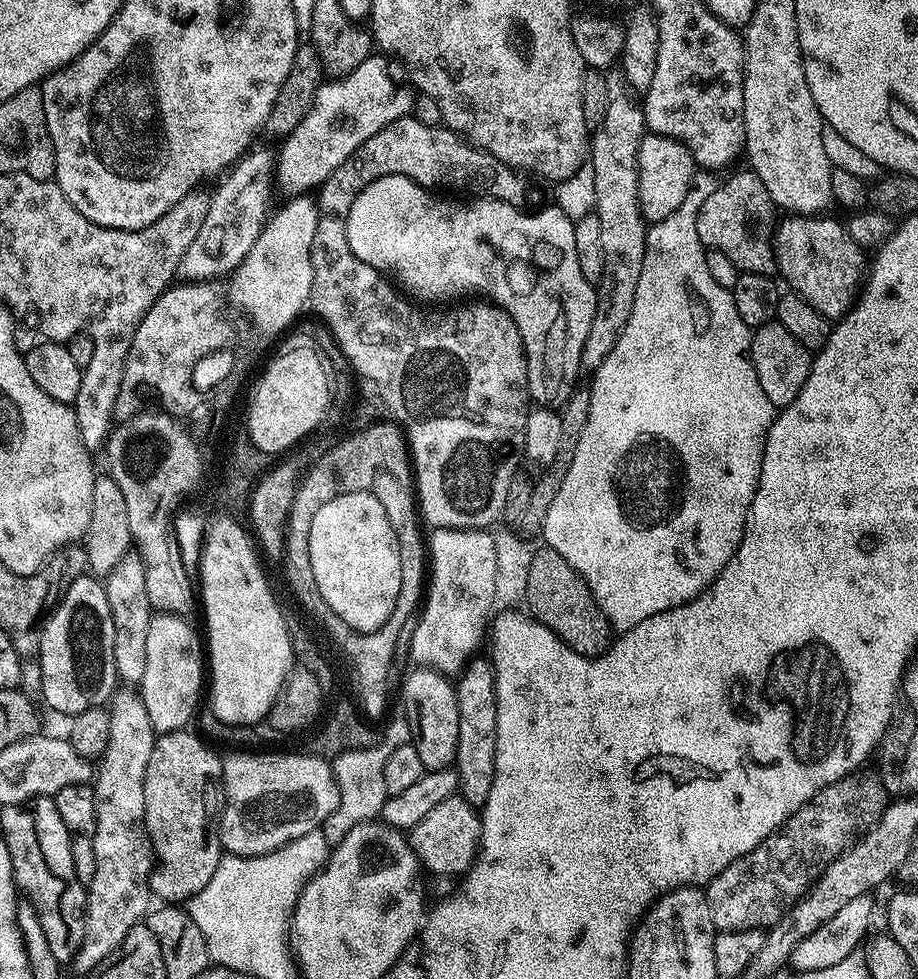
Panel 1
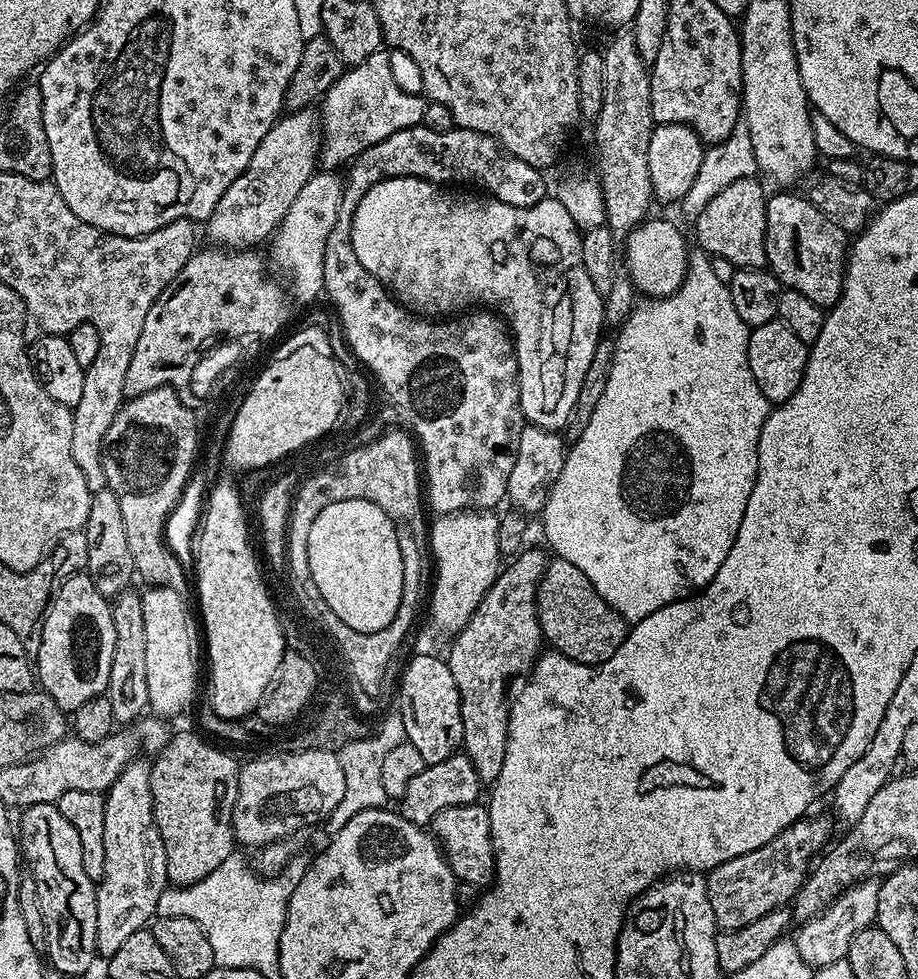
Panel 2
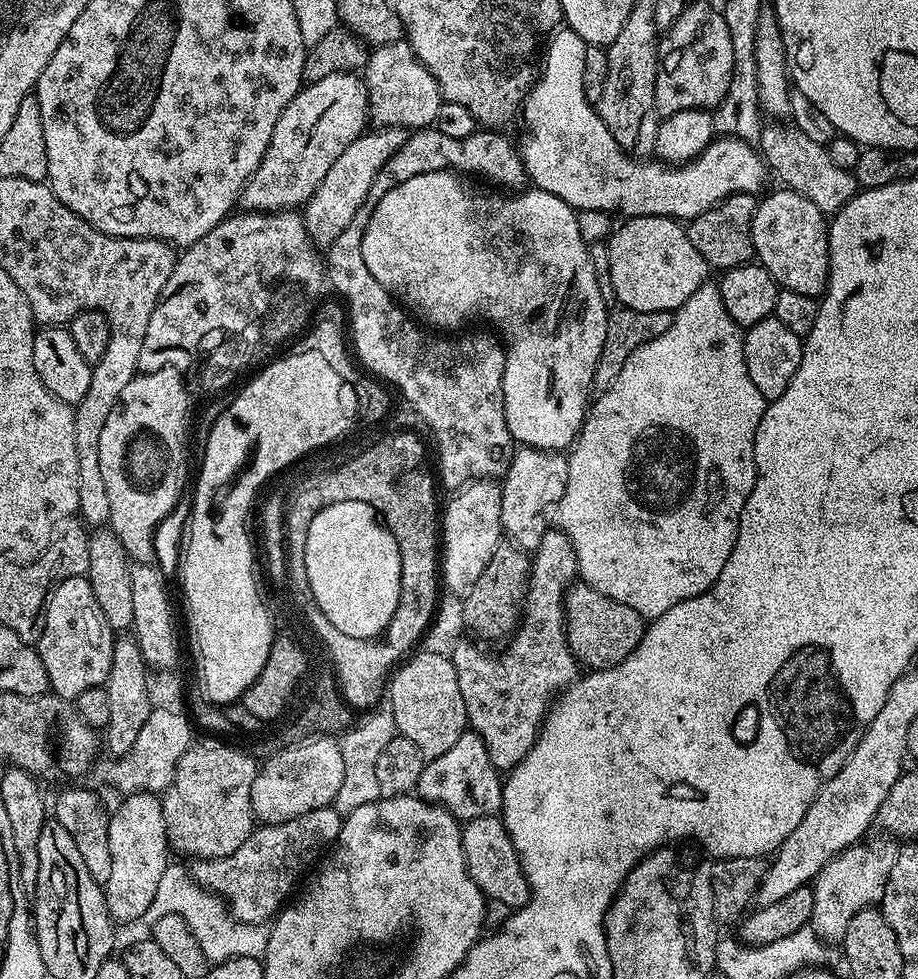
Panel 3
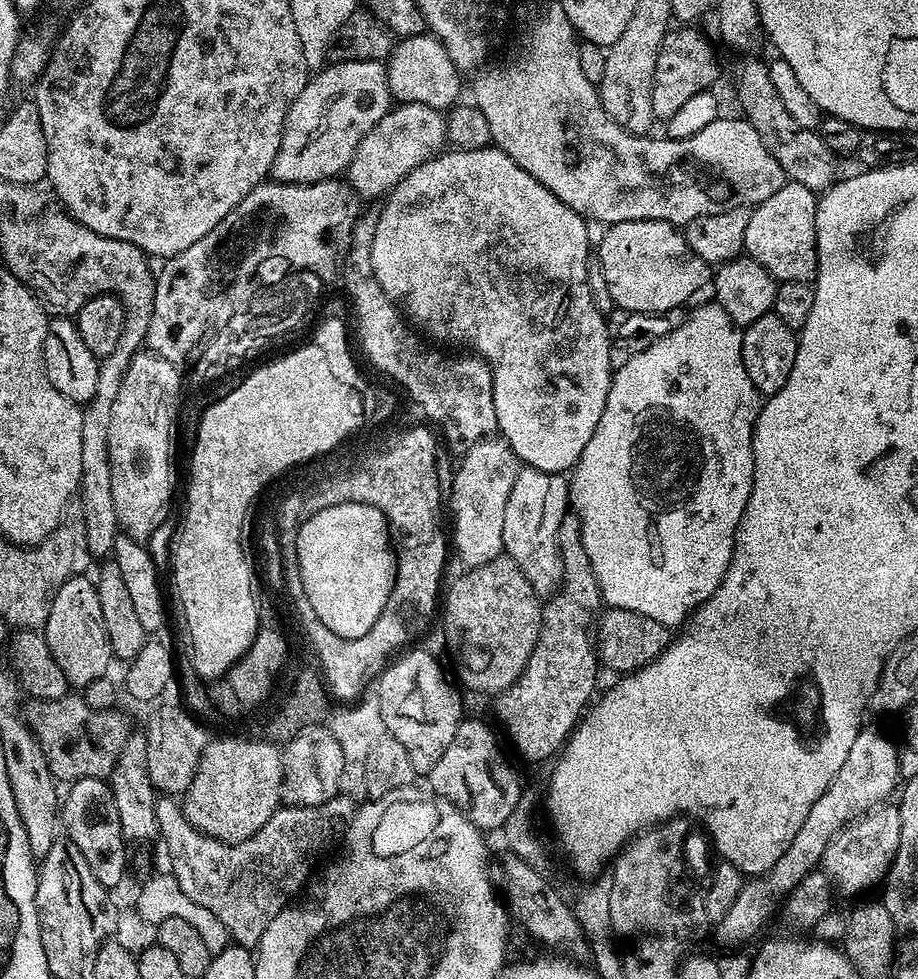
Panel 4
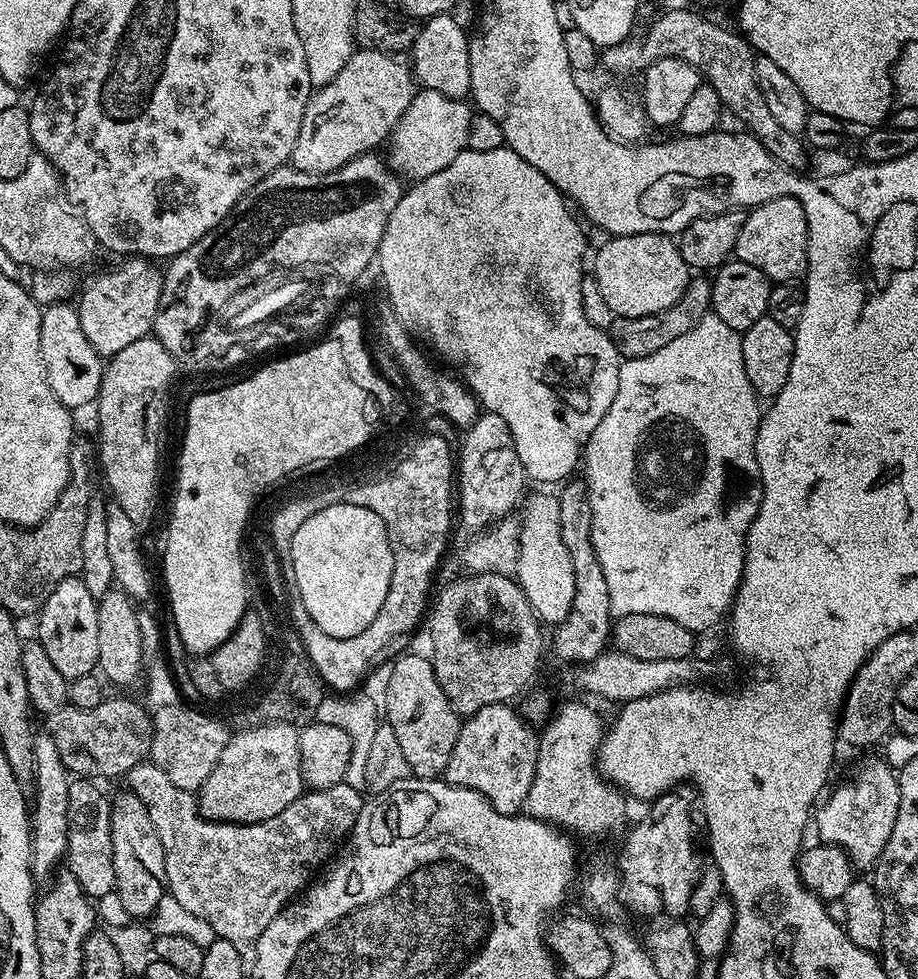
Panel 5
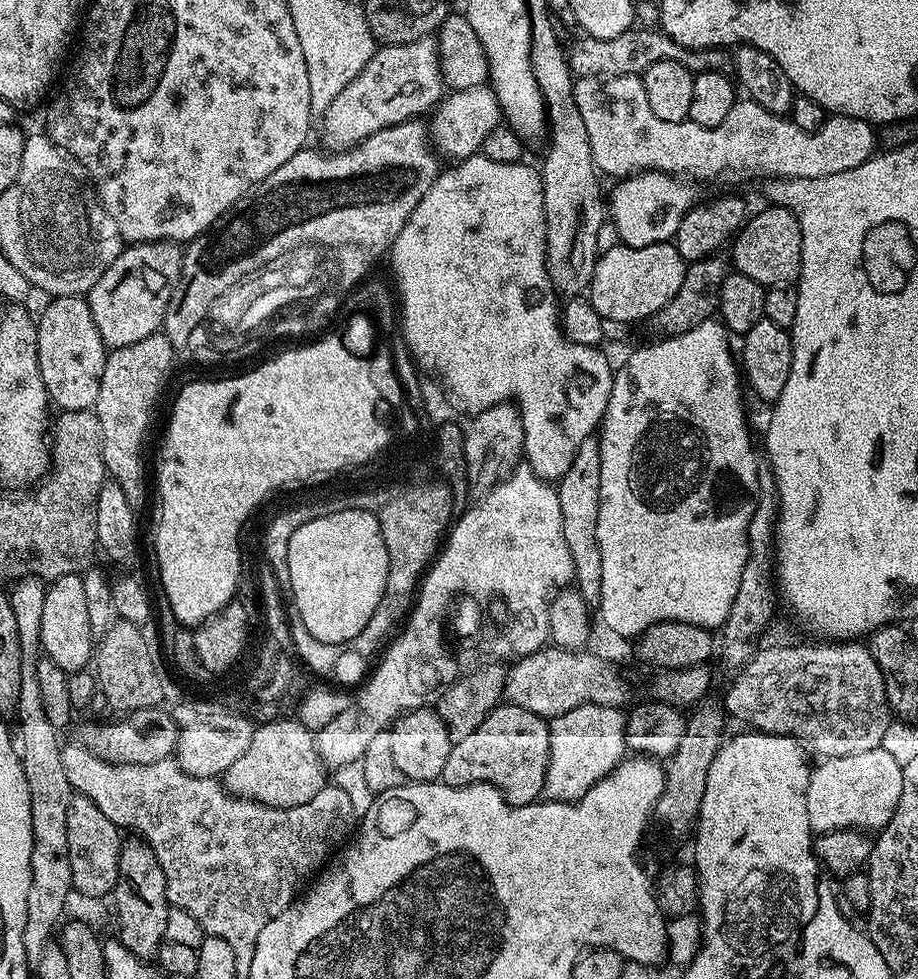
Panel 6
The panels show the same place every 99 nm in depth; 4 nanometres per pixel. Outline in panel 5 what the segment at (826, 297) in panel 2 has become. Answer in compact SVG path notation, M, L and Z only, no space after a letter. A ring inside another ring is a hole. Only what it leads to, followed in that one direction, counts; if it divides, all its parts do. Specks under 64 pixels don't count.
M783 196L751 209L742 222L734 256L742 262L750 262L750 266L758 266L773 282L799 281L808 271L808 231L802 202L793 196Z

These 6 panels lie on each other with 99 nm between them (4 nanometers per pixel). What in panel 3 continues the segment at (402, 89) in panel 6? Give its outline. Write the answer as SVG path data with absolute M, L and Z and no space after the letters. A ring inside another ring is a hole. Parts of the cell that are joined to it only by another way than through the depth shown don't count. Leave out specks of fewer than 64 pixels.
M343 72L330 74L330 78L318 78L313 84L305 83L300 92L282 110L278 118L278 126L274 126L274 134L270 134L270 146L266 146L266 154L254 170L254 174L246 182L240 192L239 207L254 212L282 212L296 210L307 204L308 200L322 186L322 178L330 171L330 166L342 158L342 150L350 146L359 136L363 136L369 127L368 87L359 75Z

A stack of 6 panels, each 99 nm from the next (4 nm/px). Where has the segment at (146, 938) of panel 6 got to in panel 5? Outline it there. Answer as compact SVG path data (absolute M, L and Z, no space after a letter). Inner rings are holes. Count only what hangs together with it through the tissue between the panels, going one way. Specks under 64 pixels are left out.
M124 790L117 800L111 801L111 805L110 842L114 846L115 895L120 896L121 906L132 915L129 917L151 917L166 894L166 858L162 838L158 838L158 830L154 830L154 822L135 792Z

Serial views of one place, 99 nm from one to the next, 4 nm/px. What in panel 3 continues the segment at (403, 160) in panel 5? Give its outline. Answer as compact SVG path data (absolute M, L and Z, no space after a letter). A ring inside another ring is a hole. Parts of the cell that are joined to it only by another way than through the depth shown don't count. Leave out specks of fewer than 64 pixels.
M381 128L365 131L363 136L359 136L346 150L342 150L342 158L330 166L326 178L322 178L322 186L314 190L314 194L309 198L307 204L303 205L302 215L304 225L310 234L312 243L317 246L327 246L350 226L354 214L358 214L365 207L368 200L368 191L382 166L395 152L398 151L406 139L406 132L403 128Z

